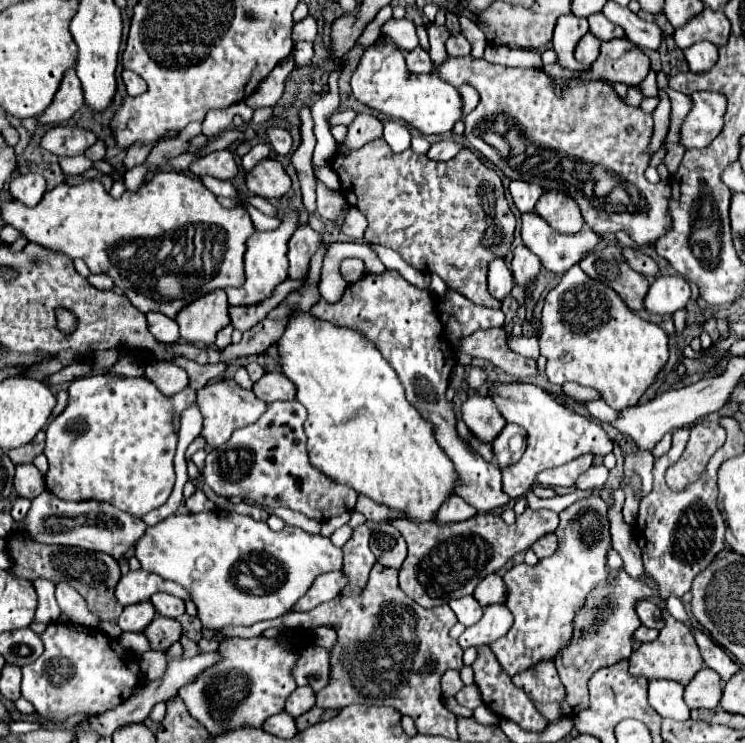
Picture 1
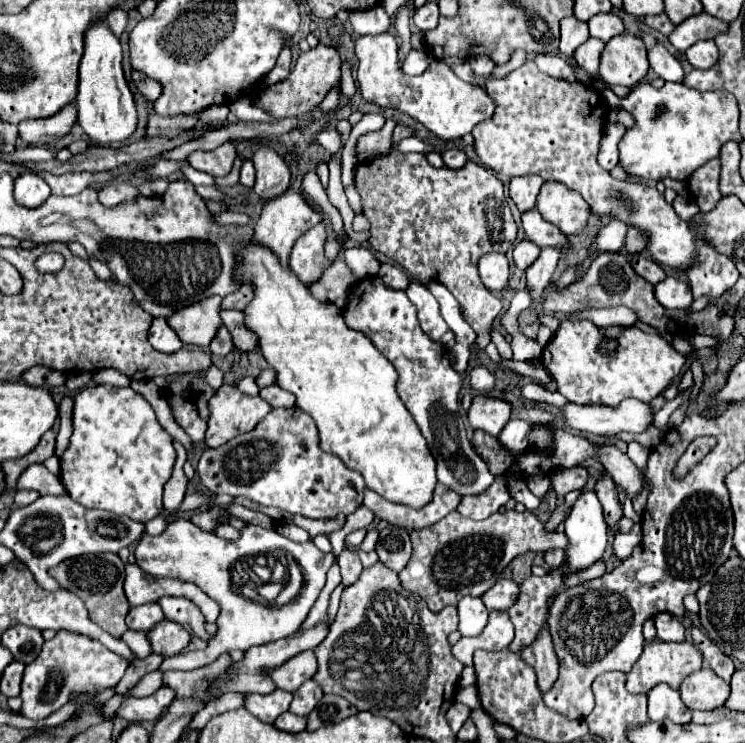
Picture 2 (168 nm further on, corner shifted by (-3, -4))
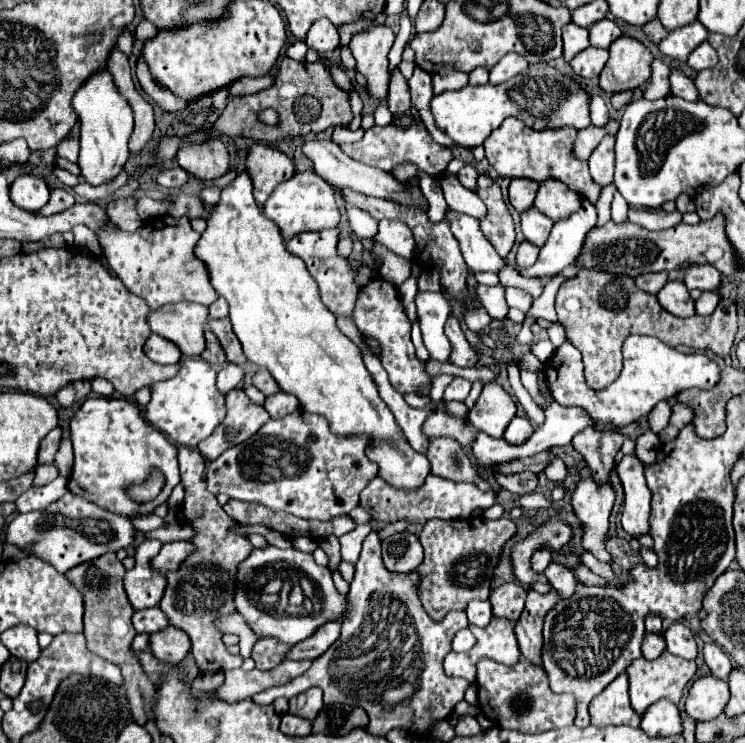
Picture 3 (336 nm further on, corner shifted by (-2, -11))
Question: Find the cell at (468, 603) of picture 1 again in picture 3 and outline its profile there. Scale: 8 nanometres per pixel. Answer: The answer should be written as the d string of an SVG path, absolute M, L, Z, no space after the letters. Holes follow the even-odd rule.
M476 600L476 602L470 602L468 608L466 608L466 614L468 614L468 620L470 624L474 626L488 626L488 622L492 620L492 610L490 610L490 602L488 600Z

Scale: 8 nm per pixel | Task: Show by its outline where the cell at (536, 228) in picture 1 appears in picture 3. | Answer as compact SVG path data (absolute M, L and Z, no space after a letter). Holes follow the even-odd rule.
M530 208L530 210L522 212L520 218L522 218L524 238L528 242L532 242L534 246L542 248L544 242L548 240L548 236L550 236L550 230L552 230L554 222L548 216L544 216L542 212L538 212L536 208Z

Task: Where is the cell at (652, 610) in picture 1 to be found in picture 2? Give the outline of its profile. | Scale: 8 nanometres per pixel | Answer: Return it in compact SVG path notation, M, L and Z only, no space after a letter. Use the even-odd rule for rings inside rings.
M669 613L655 615L655 627L657 627L657 637L661 641L675 641L675 643L685 641L685 627L683 627L683 623L677 617L669 615Z

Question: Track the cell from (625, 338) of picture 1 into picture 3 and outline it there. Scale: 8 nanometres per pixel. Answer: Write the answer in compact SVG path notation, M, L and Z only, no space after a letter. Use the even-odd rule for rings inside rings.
M628 336L624 340L624 368L608 388L592 390L588 388L582 372L582 356L572 342L564 342L554 356L544 366L544 376L548 380L552 398L562 406L580 406L590 416L600 422L612 422L622 428L642 416L648 416L650 410L660 400L670 400L686 388L712 388L720 380L720 370L704 354L680 354L678 350L666 346L652 336Z

